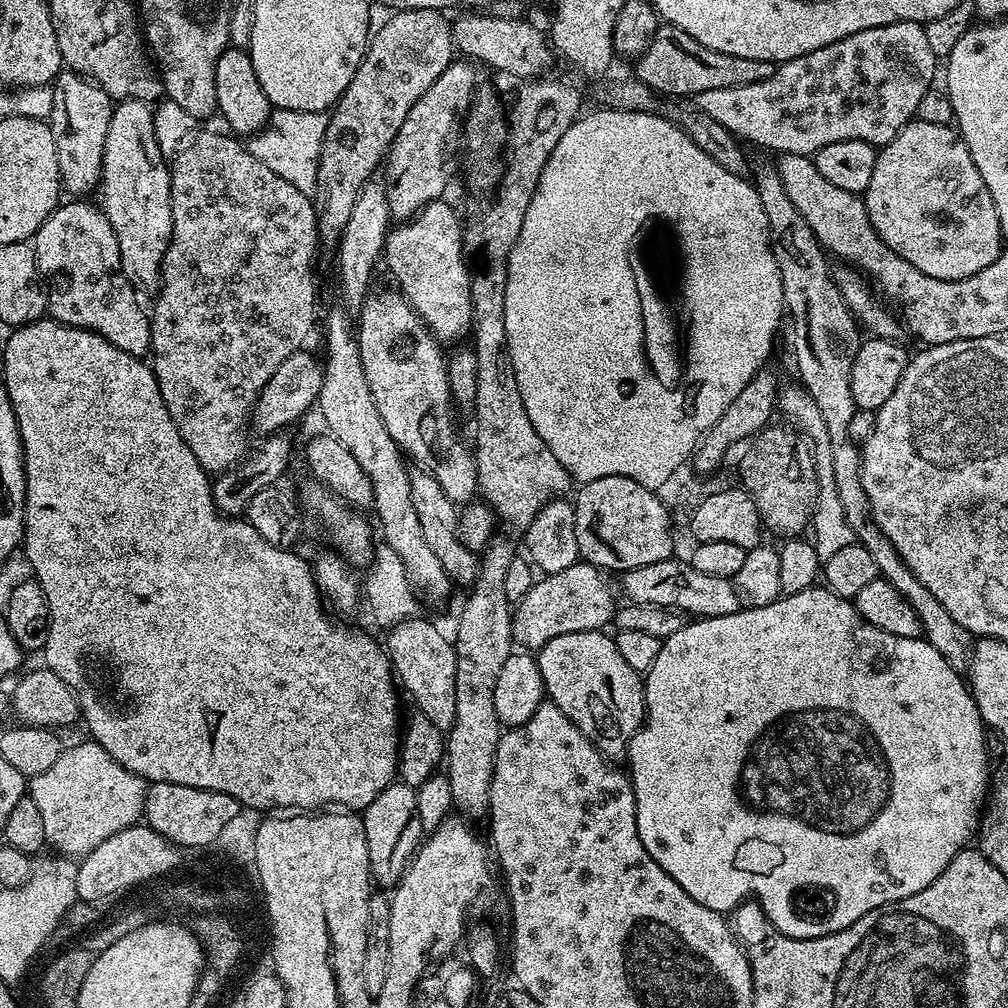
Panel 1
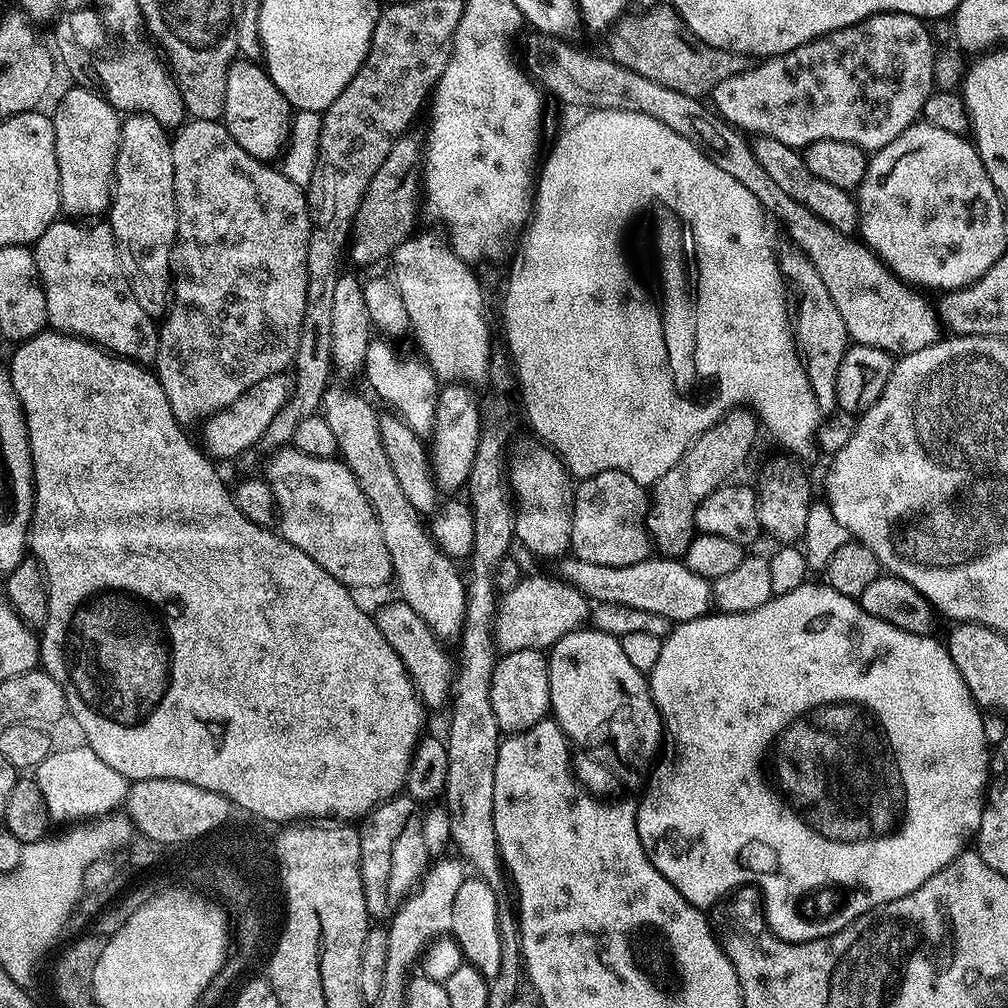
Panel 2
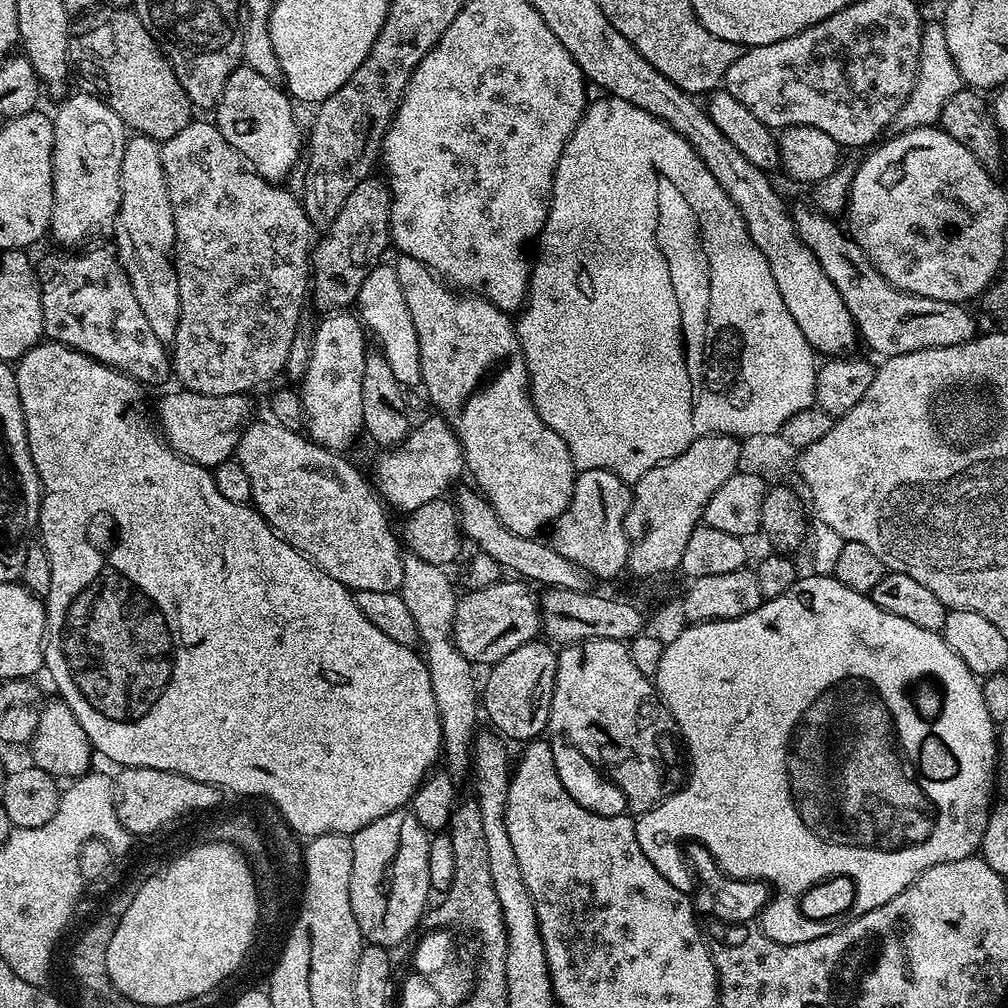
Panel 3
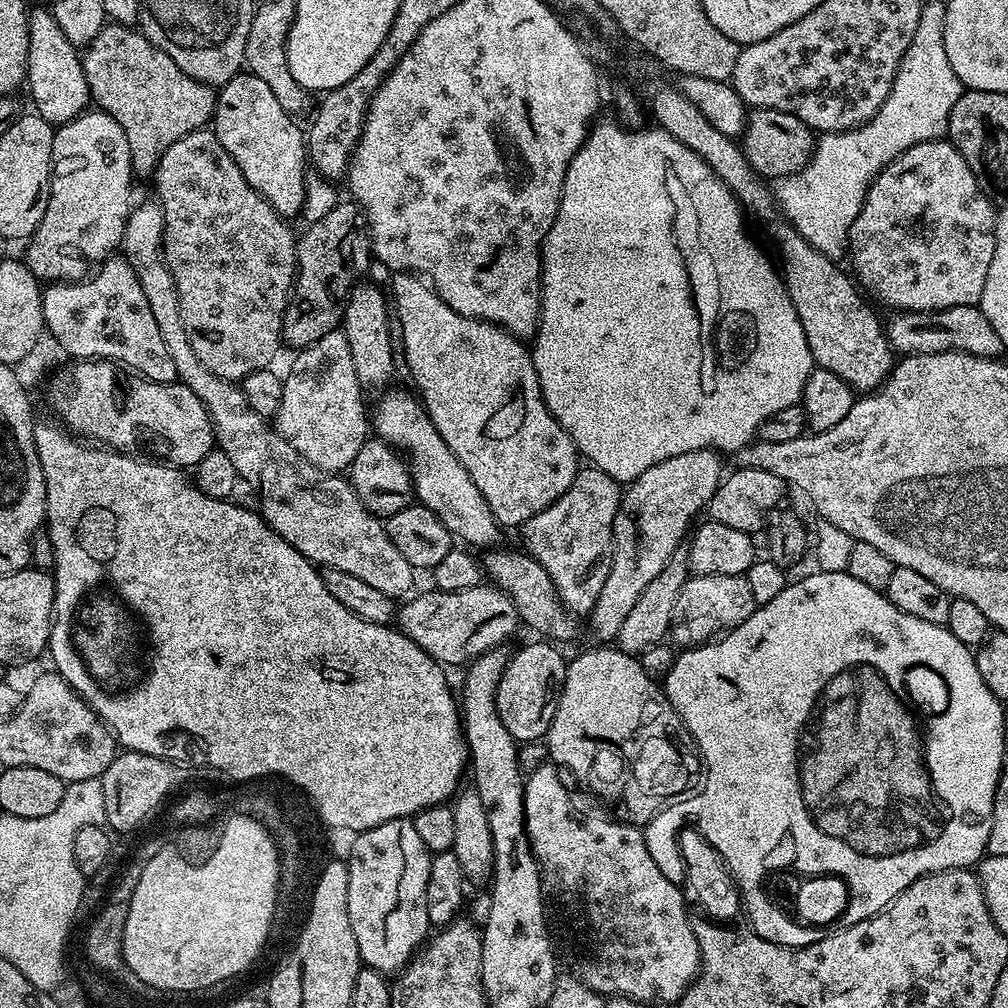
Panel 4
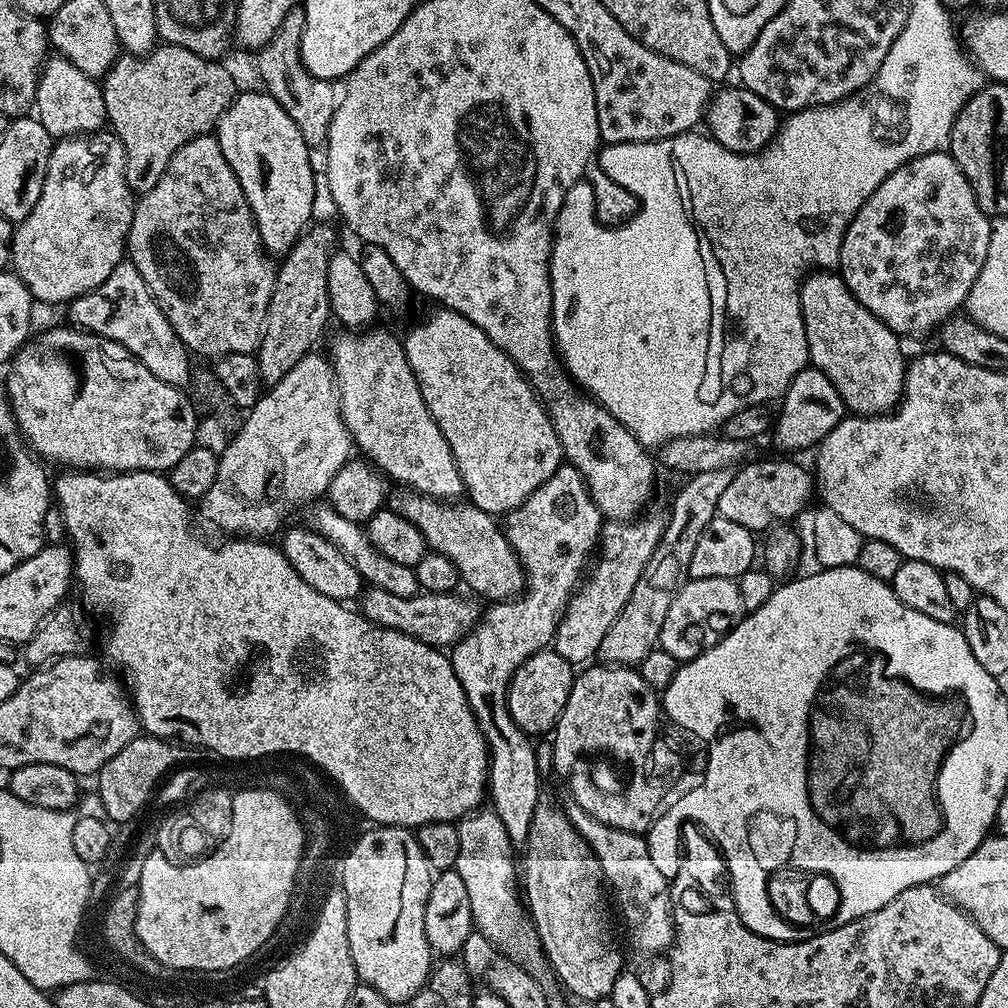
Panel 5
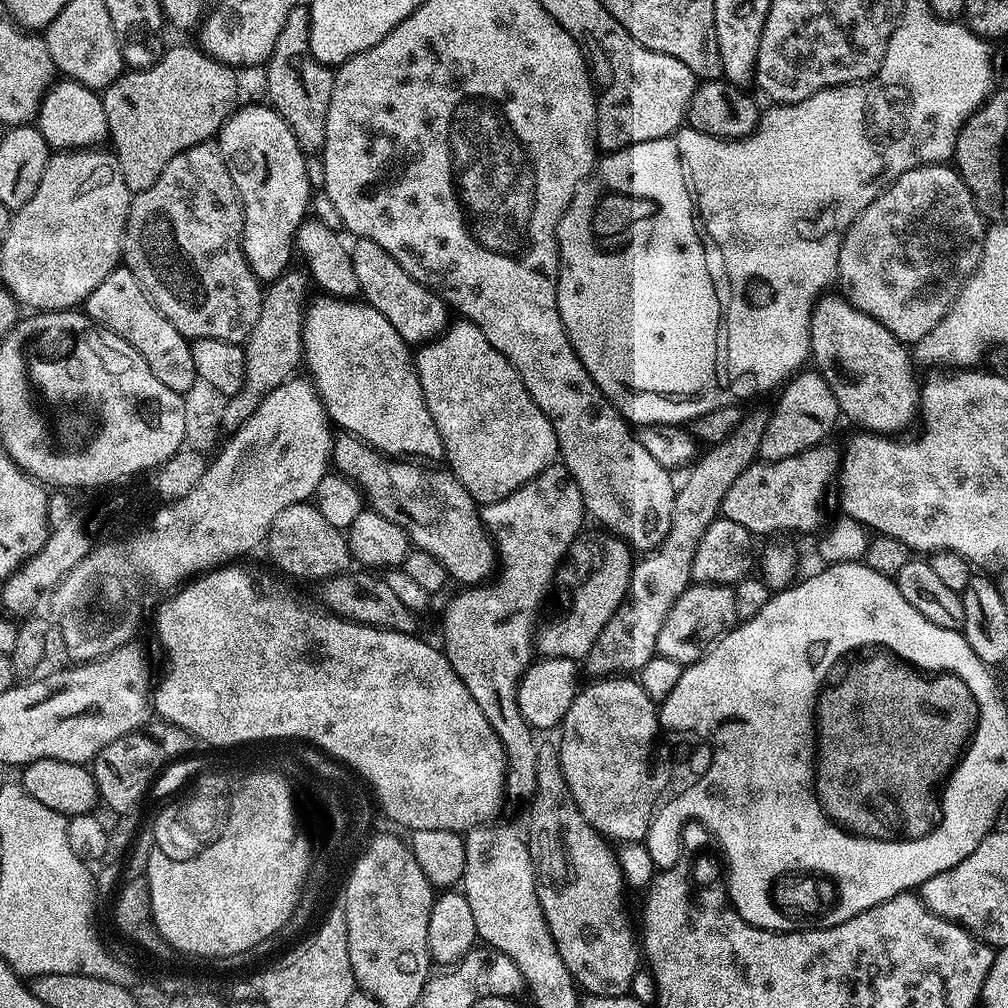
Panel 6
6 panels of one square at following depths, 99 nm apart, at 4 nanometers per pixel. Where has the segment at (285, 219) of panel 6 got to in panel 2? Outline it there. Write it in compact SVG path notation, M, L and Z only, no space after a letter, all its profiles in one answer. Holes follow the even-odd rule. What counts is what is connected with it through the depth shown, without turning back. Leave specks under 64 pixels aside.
M237 58L226 74L226 106L222 122L230 130L234 142L254 158L272 162L283 153L292 132L294 109L274 86L263 63Z

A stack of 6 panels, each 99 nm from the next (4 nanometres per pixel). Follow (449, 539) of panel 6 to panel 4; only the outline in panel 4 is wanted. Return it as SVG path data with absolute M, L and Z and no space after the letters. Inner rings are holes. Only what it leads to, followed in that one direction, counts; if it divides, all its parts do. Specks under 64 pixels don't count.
M504 546L483 553L482 567L487 579L514 602L516 612L525 625L529 624L536 632L541 632L543 639L548 642L572 640L580 632L580 624L575 615L565 608L560 595L556 593L554 582L550 574L546 574L544 567L527 551L507 552Z

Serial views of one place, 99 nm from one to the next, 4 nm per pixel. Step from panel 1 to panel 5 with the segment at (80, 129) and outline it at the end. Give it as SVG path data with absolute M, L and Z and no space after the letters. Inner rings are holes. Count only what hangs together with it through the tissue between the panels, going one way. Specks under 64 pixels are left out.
M101 130L90 132L87 136L69 136L57 139L52 145L50 162L46 170L46 182L42 186L42 194L38 198L38 202L34 202L34 210L30 210L30 214L26 214L26 218L15 225L12 233L11 271L15 272L18 278L22 278L22 282L30 290L33 301L40 303L41 300L44 304L67 305L69 302L78 299L82 294L102 286L102 282L106 282L106 278L110 278L110 270L114 270L114 266L118 266L121 260L125 259L133 207L134 194L128 188L126 174L124 173L124 147L115 132Z

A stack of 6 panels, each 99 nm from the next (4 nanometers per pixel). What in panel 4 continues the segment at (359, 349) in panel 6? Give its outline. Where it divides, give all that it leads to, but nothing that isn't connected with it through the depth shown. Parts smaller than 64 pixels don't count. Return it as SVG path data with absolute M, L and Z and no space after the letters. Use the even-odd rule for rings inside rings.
M411 391L409 392L388 392L377 408L373 407L371 409L370 424L375 435L391 444L393 448L401 453L406 454L410 461L415 499L423 504L425 508L431 510L446 525L457 541L468 546L476 544L480 547L480 550L499 545L501 543L500 532L502 533L502 526L494 518L490 506L486 506L486 498L482 498L478 486L474 486L474 478L470 478L470 474L466 474L466 466L462 466L462 462L458 462L458 458L454 458L450 446L446 446L442 434L438 434L434 422L424 411L424 405Z

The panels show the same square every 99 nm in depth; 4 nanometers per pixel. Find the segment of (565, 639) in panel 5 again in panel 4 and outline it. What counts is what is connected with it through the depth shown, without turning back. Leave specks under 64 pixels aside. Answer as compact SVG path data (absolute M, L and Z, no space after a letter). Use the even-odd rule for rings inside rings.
M711 448L678 454L678 458L666 458L666 462L650 466L646 474L623 489L612 531L614 551L610 557L610 574L590 616L592 628L600 639L597 641L615 641L626 614L630 614L634 602L642 598L642 590L662 574L662 566L666 566L674 550L681 547L697 519L695 516L705 511L725 475L726 467L720 459L721 453Z

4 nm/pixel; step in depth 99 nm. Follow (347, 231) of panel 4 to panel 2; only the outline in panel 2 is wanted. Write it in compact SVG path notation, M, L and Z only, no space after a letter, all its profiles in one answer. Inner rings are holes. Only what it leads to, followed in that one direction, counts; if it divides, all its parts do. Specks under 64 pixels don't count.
M401 138L386 154L386 162L378 166L370 186L364 192L350 225L350 252L356 264L387 261L403 240L413 235L412 222L418 212L418 144Z

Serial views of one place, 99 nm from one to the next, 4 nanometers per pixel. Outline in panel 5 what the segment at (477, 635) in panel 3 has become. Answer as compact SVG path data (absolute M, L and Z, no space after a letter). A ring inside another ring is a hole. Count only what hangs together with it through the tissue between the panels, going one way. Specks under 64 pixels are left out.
M368 586L363 589L359 597L358 608L363 616L377 628L389 628L415 640L421 640L432 648L444 650L457 644L465 634L472 631L482 615L479 599L460 595L450 592L421 591L414 596L399 596L390 594L390 590Z

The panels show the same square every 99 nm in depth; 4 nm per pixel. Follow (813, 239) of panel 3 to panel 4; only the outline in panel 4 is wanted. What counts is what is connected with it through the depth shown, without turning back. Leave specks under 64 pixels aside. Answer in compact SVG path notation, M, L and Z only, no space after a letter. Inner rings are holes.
M950 306L933 312L896 312L886 320L886 335L896 354L938 354L939 352L965 352L971 356L996 358L1006 345L994 326L982 314L979 306Z

